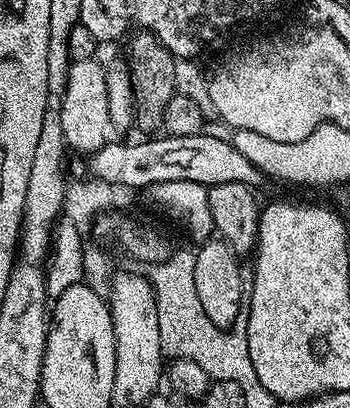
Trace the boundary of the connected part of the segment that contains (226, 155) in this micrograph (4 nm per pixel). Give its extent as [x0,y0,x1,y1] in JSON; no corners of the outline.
[88,132,263,190]

